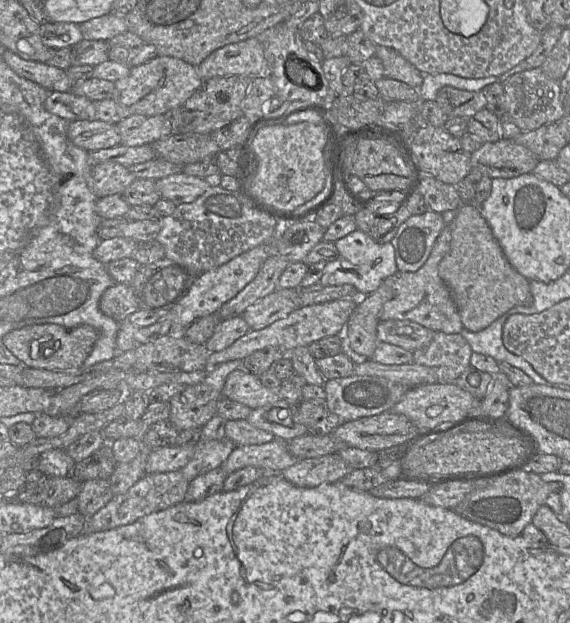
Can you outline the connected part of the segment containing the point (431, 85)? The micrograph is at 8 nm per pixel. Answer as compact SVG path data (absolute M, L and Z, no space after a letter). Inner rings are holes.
M447 73L423 74L423 82L418 88L418 93L421 101L430 101L435 100L438 91L445 86L466 91L482 91L486 86L495 82L499 82L499 77L469 79Z

